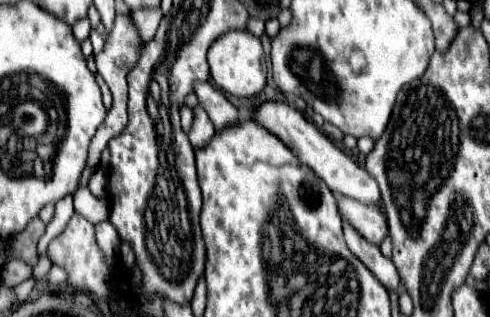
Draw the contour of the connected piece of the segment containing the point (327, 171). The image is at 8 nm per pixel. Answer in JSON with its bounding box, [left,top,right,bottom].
[256,102,380,206]

